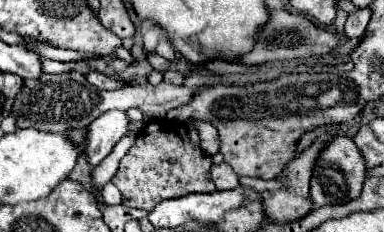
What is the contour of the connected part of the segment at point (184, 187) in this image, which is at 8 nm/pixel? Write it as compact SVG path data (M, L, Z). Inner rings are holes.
M154 120L136 136L132 148L120 160L120 168L114 176L114 184L120 188L126 206L142 208L150 212L156 204L168 198L180 198L192 192L214 192L216 186L210 180L210 154L194 146L188 138L188 126L176 120Z

